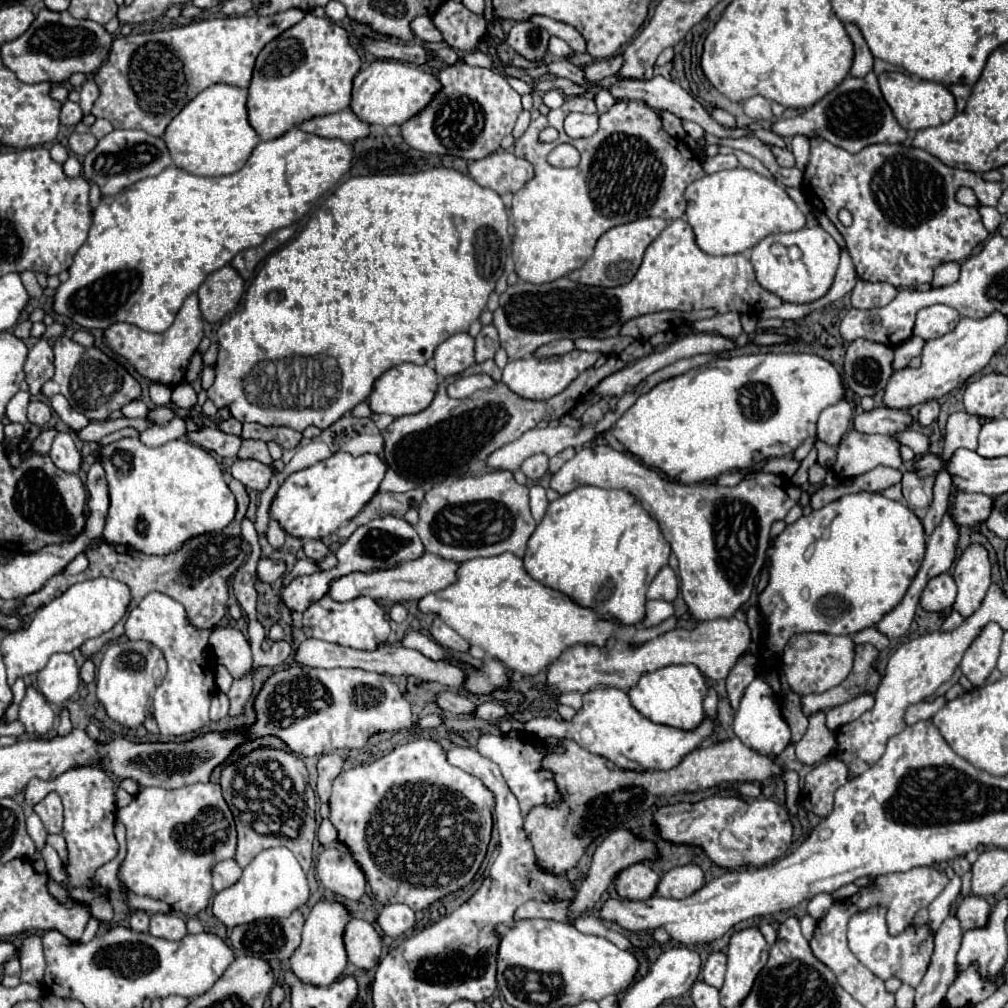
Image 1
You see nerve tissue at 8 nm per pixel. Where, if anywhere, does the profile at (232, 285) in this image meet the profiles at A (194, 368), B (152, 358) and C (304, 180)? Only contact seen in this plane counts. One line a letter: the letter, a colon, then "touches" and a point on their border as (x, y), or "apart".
A: apart
B: touches (199, 307)
C: touches (210, 274)

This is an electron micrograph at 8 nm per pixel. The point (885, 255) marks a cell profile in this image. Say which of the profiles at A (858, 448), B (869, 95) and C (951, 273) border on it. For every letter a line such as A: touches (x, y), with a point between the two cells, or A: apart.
A: apart
B: touches (857, 151)
C: touches (943, 263)

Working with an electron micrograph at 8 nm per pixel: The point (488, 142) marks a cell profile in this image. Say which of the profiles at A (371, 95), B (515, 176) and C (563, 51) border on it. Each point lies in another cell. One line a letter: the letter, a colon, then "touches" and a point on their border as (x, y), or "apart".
A: touches (427, 103)
B: touches (483, 157)
C: apart

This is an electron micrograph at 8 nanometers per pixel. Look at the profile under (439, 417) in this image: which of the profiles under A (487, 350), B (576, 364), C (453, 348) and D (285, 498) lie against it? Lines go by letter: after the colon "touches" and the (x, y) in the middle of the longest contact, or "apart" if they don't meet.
A: touches (483, 361)
B: touches (510, 389)
C: touches (457, 374)
D: touches (384, 462)

